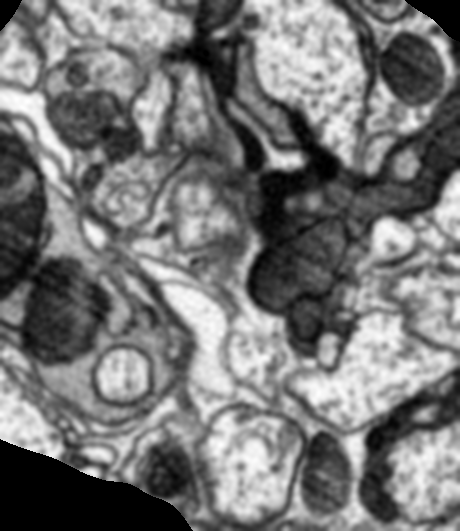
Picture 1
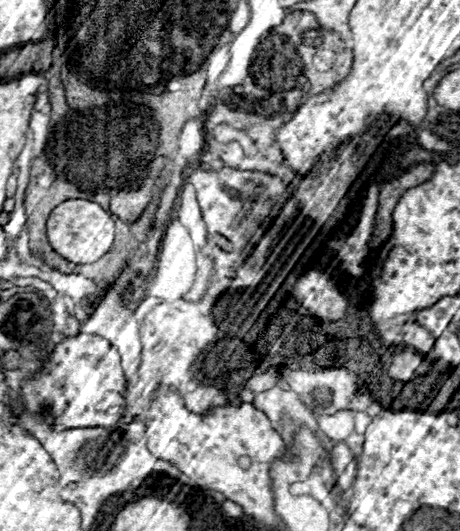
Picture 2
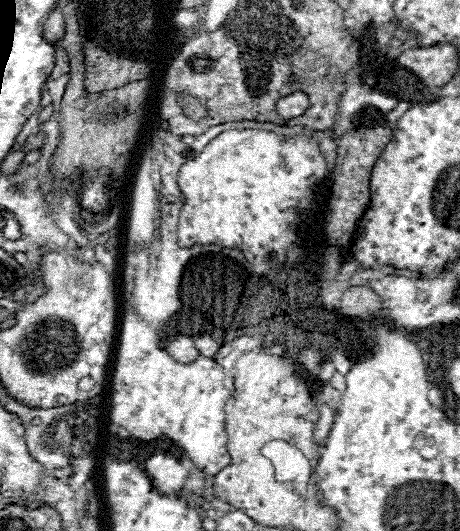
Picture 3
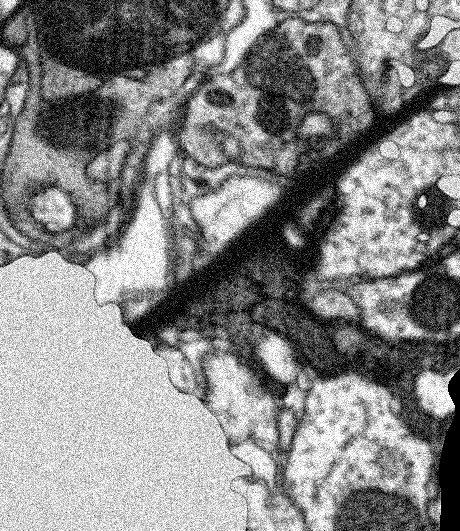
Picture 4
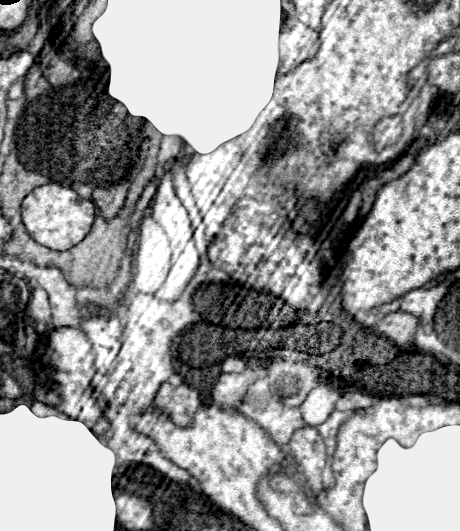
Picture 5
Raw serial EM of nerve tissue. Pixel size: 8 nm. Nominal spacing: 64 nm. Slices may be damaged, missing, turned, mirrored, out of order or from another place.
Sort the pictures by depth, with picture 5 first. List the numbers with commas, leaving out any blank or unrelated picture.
5, 2, 1, 4, 3

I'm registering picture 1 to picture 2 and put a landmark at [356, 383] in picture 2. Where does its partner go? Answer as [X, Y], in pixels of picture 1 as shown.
[396, 216]

